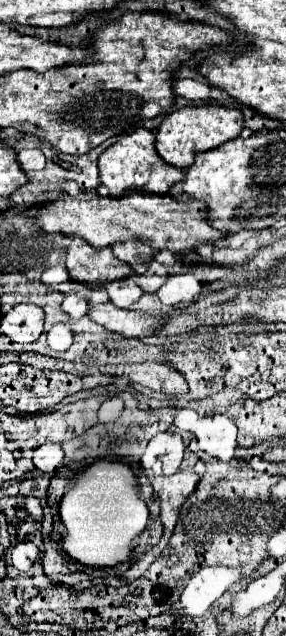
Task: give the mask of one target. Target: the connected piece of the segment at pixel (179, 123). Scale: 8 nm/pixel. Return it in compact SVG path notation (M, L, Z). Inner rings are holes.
M220 105L182 107L182 109L170 113L168 117L164 117L164 121L160 123L158 133L156 133L158 155L170 165L174 165L178 169L186 169L192 165L194 153L208 151L230 139L236 139L242 131L242 121L244 121L242 111L230 109L230 107L220 107Z

